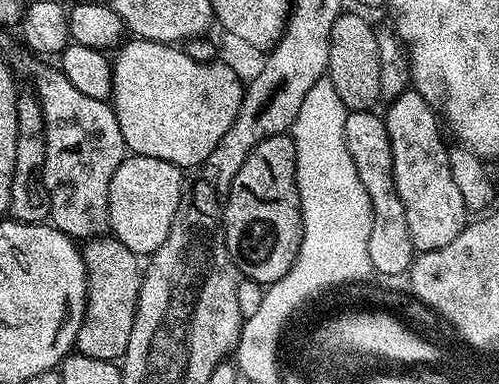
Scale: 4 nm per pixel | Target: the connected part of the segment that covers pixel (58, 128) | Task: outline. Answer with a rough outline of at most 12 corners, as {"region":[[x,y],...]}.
{"region":[[52,63],[25,72],[45,119],[49,220],[74,241],[109,232],[127,155],[112,103]]}

